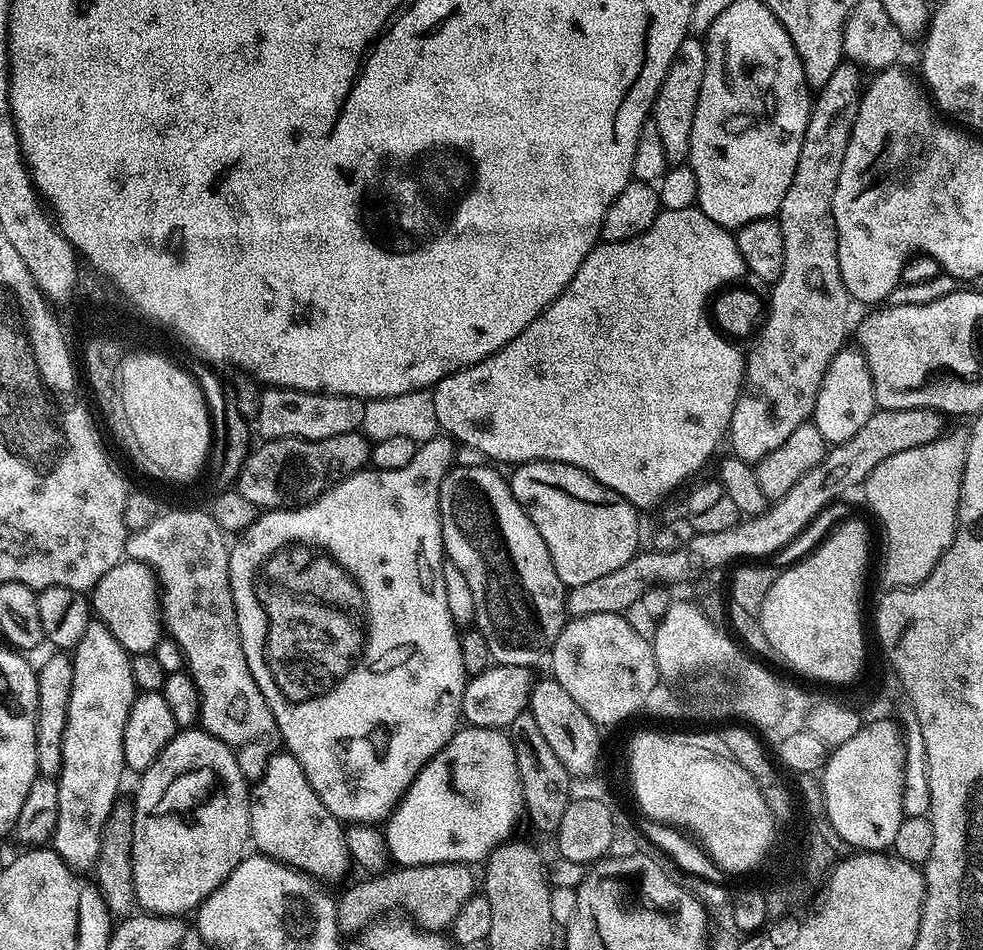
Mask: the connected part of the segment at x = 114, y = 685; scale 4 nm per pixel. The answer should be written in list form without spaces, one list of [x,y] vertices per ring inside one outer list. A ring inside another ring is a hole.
[[[99,618],[89,619],[86,634],[82,634],[71,657],[74,682],[70,690],[70,706],[62,742],[62,766],[58,777],[58,822],[50,844],[74,870],[88,870],[100,859],[102,830],[106,826],[113,804],[121,795],[120,783],[124,780],[124,772],[126,773],[124,762],[126,718],[130,714],[130,706],[136,701],[138,689],[132,673],[132,656]]]

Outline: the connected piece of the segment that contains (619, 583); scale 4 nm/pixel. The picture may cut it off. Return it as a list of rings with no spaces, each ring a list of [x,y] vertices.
[[[880,408],[867,420],[866,426],[854,434],[846,442],[829,447],[824,454],[824,461],[814,470],[796,483],[778,501],[775,501],[761,516],[744,518],[730,530],[718,530],[714,534],[697,532],[682,550],[658,552],[655,550],[637,551],[635,556],[626,562],[626,566],[618,566],[610,574],[602,578],[594,578],[582,586],[568,588],[566,603],[568,616],[585,616],[586,614],[624,614],[628,607],[639,605],[642,594],[651,588],[673,586],[695,582],[705,572],[723,569],[723,564],[731,560],[736,562],[756,562],[761,558],[775,557],[783,550],[815,517],[819,512],[837,499],[847,488],[863,485],[869,474],[886,458],[894,454],[902,454],[902,450],[914,450],[918,446],[926,446],[934,442],[945,431],[945,417],[932,408],[911,408],[910,410],[894,410]]]

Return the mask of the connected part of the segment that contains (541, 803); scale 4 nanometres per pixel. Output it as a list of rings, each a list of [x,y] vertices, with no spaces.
[[[526,710],[518,714],[518,718],[514,718],[506,731],[512,737],[514,758],[518,762],[518,778],[522,782],[526,820],[540,832],[555,834],[558,822],[562,822],[562,814],[566,812],[566,806],[570,802],[568,791],[573,784],[566,766],[558,762],[554,750],[550,750],[550,745],[546,743],[546,738],[542,738],[542,730],[538,727],[532,711]]]

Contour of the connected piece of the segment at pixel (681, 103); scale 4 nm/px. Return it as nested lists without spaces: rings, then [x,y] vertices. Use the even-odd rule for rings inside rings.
[[[700,38],[684,40],[682,46],[678,46],[678,54],[674,54],[674,62],[670,62],[670,70],[658,90],[650,113],[650,119],[658,122],[658,134],[662,137],[662,147],[666,150],[669,165],[683,165],[690,154],[690,130],[694,126],[694,110],[698,110],[702,74],[706,74],[704,40]]]

